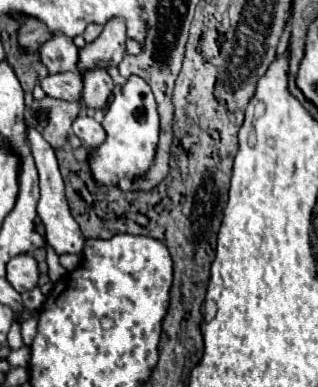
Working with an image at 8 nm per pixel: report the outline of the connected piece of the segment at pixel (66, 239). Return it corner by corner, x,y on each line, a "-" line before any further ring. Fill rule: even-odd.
26,107
26,113
24,113
24,123
26,123
26,137
28,137
28,143
30,143
30,149
32,149
32,157
34,157
34,163
36,163
36,169
38,169
38,175
40,175
40,201
38,201
38,217
40,221
44,223
46,227
46,241
48,245
54,247
54,251
58,255
62,253
74,253
78,257
84,257
84,243
86,243
86,237
82,235
78,223
74,221
74,217
70,215
70,209
68,209
68,201
64,197
64,181
62,181
62,175
58,171
58,161
56,161
56,155
54,155
54,149
44,141
44,137
40,135
40,131
36,129
34,121
32,121
32,115
30,115
30,107

